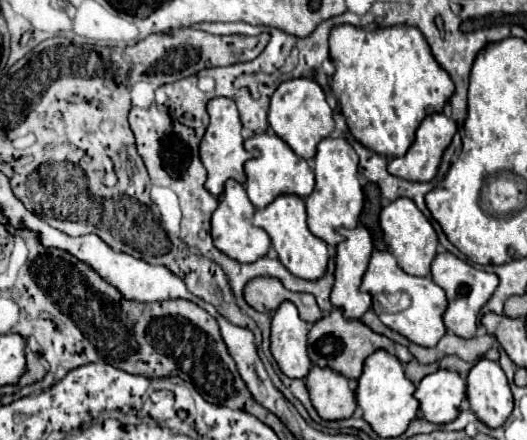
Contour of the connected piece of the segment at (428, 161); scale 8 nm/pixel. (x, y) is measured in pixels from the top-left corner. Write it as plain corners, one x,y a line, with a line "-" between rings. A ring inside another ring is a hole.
432,114
416,130
416,140
402,158
392,158
388,162
388,172
392,176
430,182
438,174
438,166
444,150
456,134
456,122
444,114

